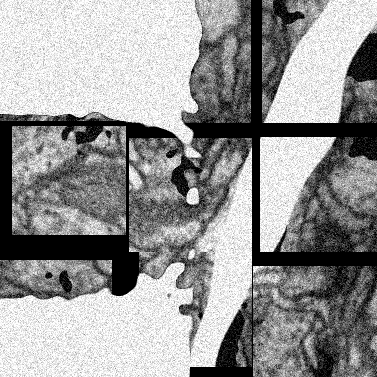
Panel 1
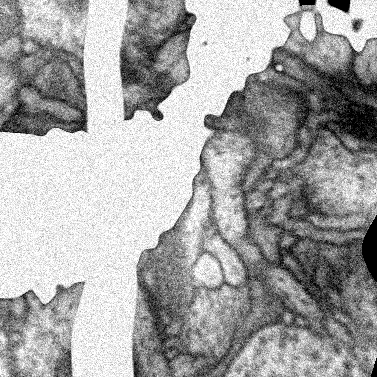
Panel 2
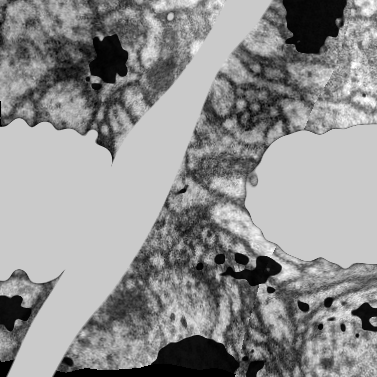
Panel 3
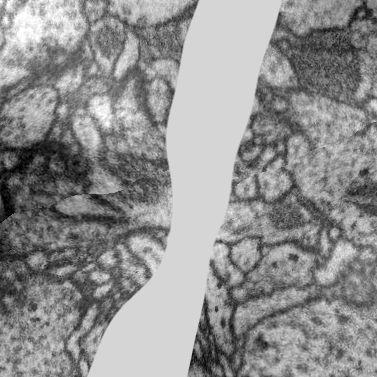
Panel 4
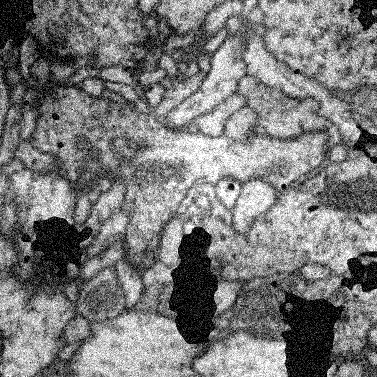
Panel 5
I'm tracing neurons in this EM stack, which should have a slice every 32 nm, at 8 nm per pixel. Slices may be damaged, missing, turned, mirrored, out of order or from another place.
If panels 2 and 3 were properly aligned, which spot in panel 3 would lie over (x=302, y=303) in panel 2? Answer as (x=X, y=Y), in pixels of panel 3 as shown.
(x=285, y=338)

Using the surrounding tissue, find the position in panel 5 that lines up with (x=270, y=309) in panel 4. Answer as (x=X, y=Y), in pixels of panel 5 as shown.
(x=285, y=71)

